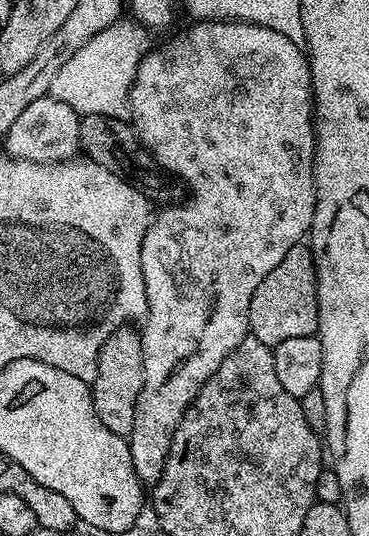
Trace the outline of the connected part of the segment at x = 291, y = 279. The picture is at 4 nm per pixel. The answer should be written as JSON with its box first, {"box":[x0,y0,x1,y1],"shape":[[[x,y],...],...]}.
{"box":[248,244,317,347],"shape":[[[307,244],[290,247],[282,263],[278,263],[278,267],[274,267],[274,271],[270,271],[270,275],[266,275],[262,283],[258,283],[254,299],[250,299],[248,331],[251,336],[273,347],[283,343],[285,339],[317,336],[316,264],[312,258],[312,250]]]}

